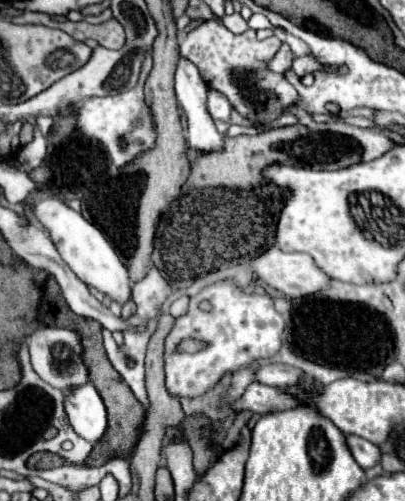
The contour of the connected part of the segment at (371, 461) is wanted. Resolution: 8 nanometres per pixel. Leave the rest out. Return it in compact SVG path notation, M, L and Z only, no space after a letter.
M347 435L347 445L355 457L355 461L363 467L363 469L369 469L369 467L375 467L379 461L381 461L381 449L363 439L363 437L357 437L357 435Z

